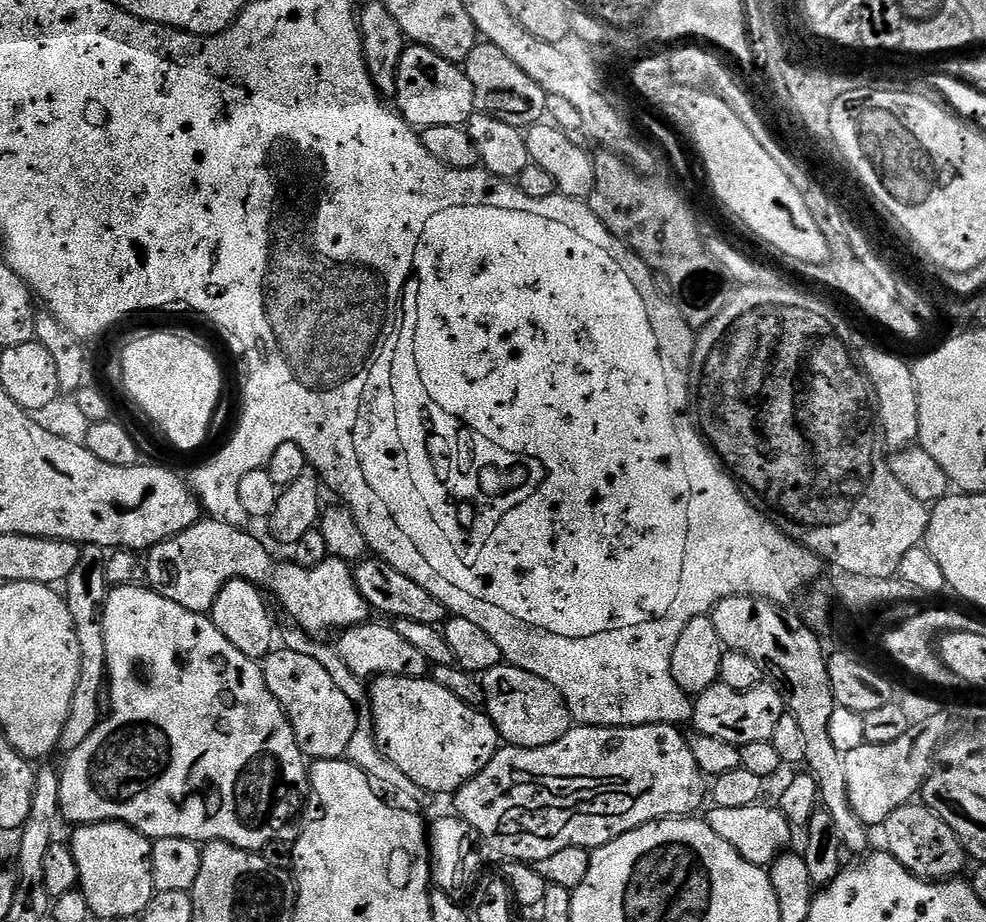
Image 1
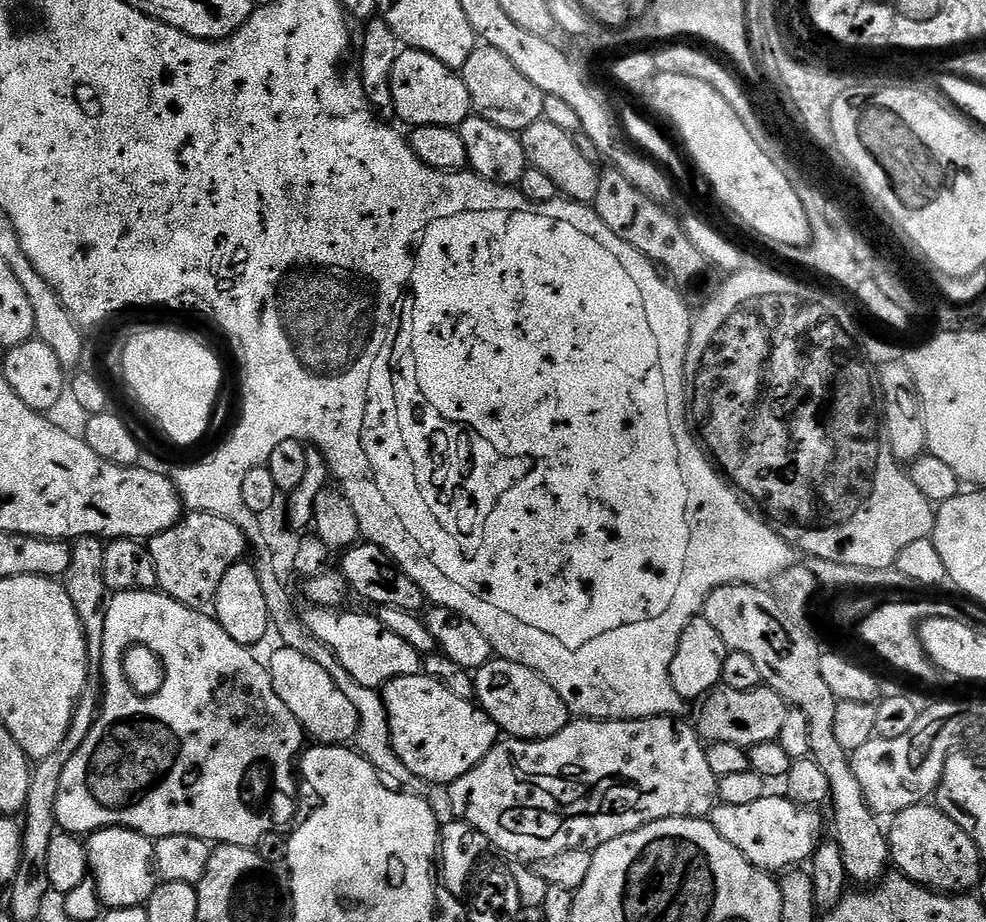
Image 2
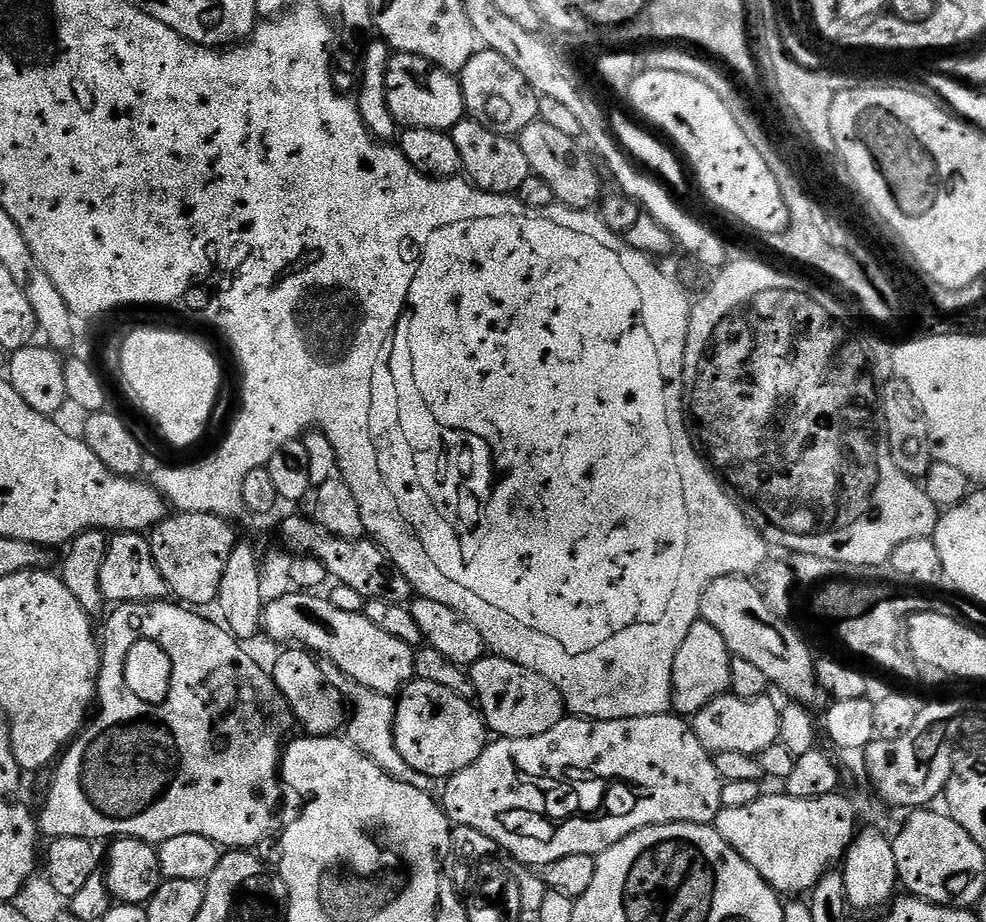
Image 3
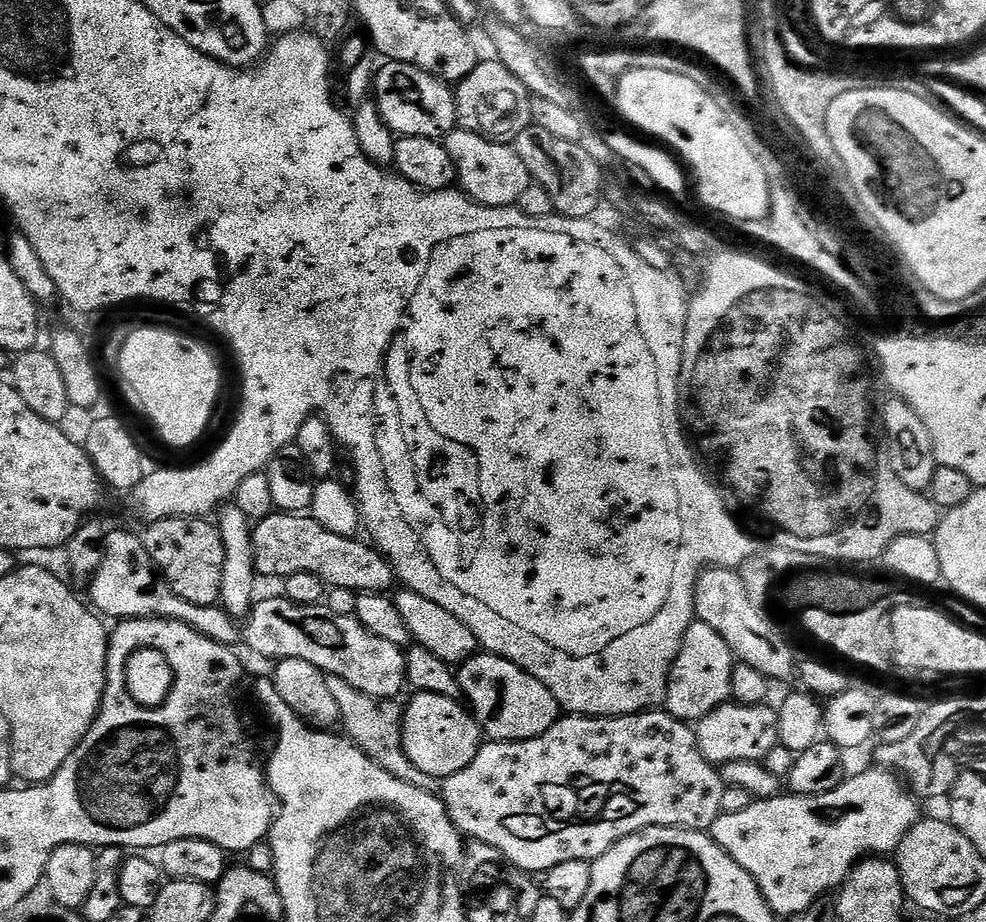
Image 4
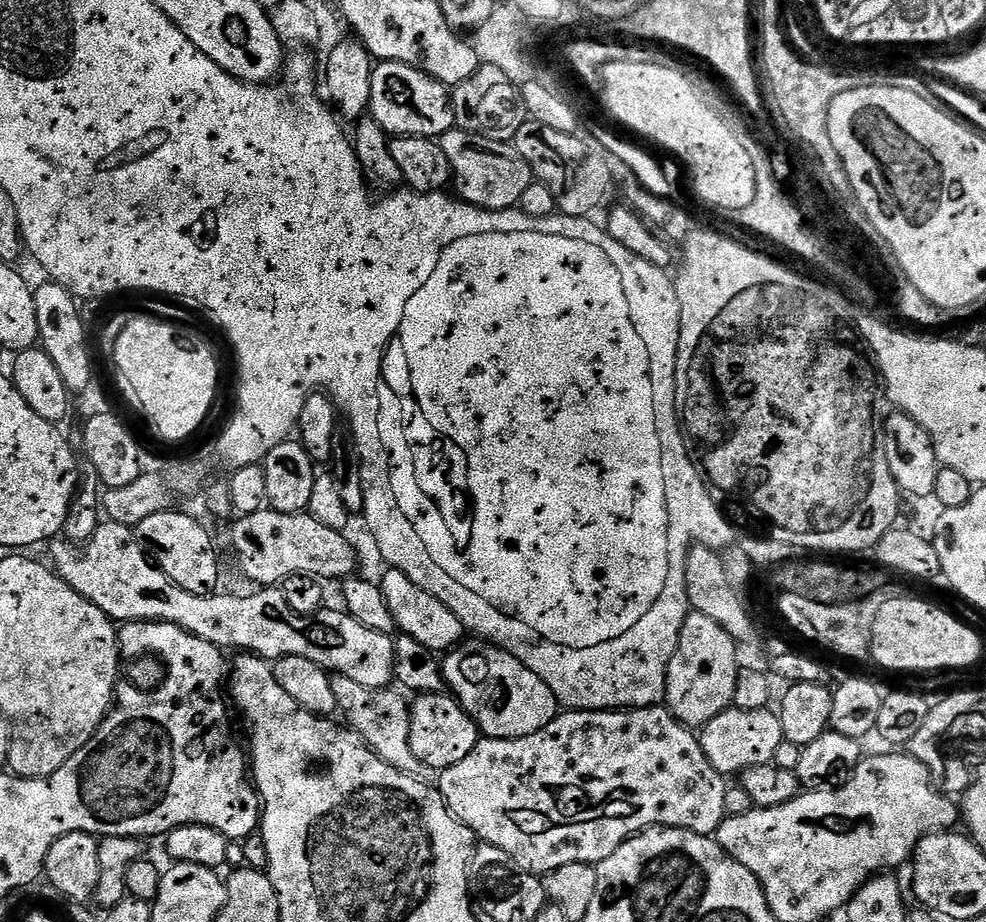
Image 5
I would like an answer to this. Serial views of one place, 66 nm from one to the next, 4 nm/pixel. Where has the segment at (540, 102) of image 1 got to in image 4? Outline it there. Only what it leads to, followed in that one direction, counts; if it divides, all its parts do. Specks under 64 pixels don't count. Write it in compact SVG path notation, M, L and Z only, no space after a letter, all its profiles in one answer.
M481 59L466 74L466 78L455 85L456 122L459 127L470 130L488 140L515 141L516 135L532 123L532 101L534 99L525 86L501 60Z

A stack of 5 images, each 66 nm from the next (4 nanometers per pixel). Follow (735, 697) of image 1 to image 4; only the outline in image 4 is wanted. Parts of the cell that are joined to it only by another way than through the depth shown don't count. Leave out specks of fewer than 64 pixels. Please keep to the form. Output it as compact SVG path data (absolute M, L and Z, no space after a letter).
M729 702L710 710L710 714L703 716L694 728L702 754L717 766L747 760L763 761L764 756L770 754L770 750L774 750L774 746L780 743L777 709L768 707L767 703L746 706Z

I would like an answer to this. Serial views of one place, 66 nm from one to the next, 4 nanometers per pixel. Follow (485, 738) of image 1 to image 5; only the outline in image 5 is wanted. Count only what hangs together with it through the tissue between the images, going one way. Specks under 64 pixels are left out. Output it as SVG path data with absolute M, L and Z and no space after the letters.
M420 694L415 697L412 704L412 721L410 722L410 747L418 762L426 762L426 766L437 770L443 770L455 766L474 750L474 746L482 738L482 733L472 721L472 716L460 704L459 700L451 694Z

